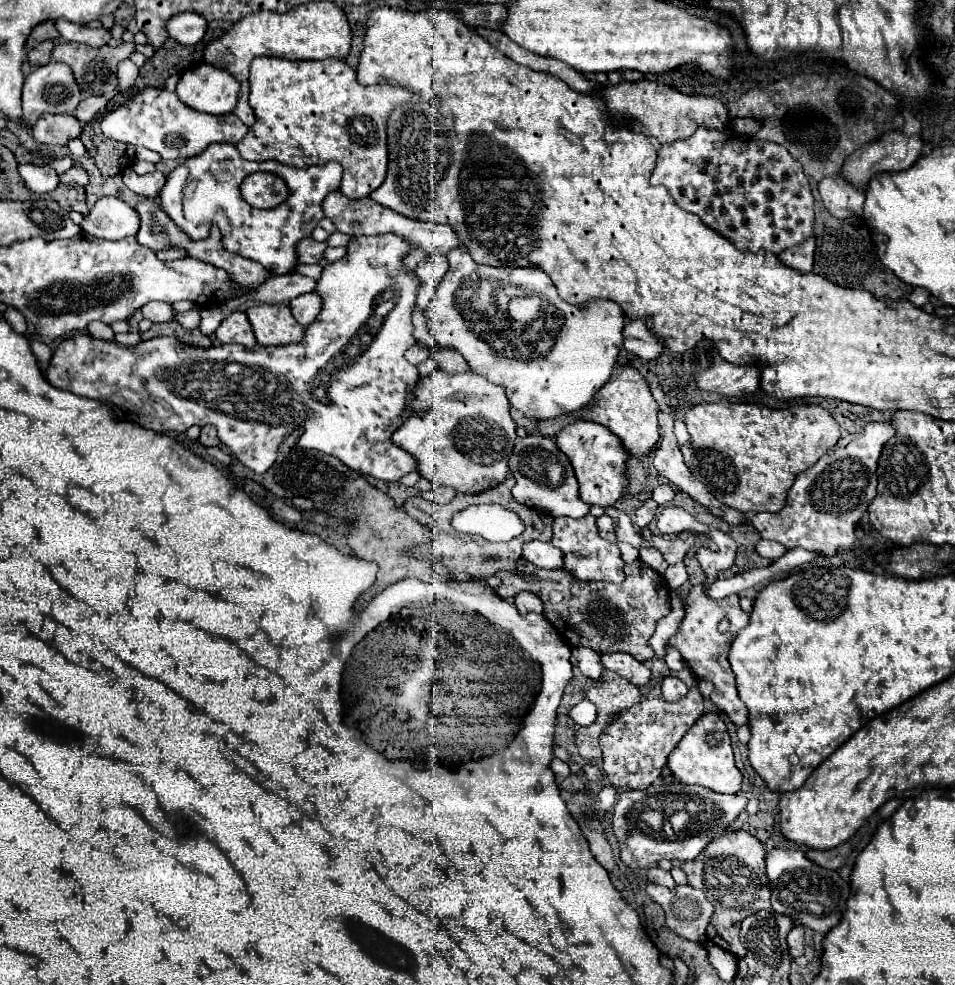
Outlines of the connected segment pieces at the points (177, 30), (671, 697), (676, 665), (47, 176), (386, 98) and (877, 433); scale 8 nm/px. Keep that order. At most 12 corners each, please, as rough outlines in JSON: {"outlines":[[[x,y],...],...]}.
{"outlines":[[[180,13],[168,21],[168,33],[180,45],[196,45],[206,19]],[[678,677],[662,681],[662,695],[666,701],[686,697],[688,687]],[[674,647],[668,649],[666,663],[672,671],[682,671],[686,661]],[[18,165],[26,187],[50,193],[58,173],[50,167]],[[342,59],[250,65],[248,161],[386,179],[386,123],[416,101]],[[890,423],[842,437],[798,473],[762,539],[834,557],[876,497]]]}

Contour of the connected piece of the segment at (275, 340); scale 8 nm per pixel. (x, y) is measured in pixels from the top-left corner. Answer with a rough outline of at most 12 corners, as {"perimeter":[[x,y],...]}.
{"perimeter":[[284,303],[246,313],[258,345],[292,345],[306,329]]}

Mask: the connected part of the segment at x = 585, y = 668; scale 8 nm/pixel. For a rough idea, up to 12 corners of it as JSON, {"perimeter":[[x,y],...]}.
{"perimeter":[[588,647],[572,649],[572,663],[590,679],[600,679],[602,661]]}

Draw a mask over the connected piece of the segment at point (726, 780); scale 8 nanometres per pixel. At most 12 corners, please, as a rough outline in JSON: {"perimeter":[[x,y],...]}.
{"perimeter":[[704,713],[668,757],[686,785],[738,793],[726,723]]}

